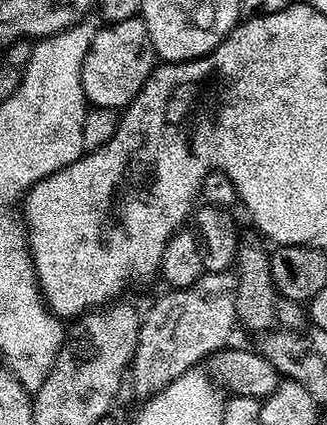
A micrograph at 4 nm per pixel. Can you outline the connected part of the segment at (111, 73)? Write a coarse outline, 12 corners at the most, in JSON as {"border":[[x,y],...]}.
{"border":[[136,17],[100,26],[81,69],[91,107],[126,109],[156,66]]}

